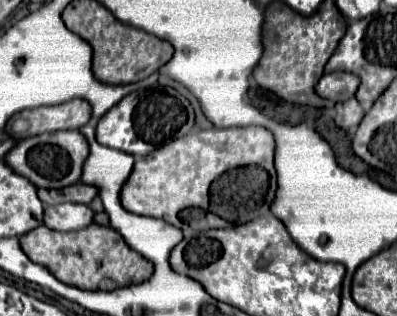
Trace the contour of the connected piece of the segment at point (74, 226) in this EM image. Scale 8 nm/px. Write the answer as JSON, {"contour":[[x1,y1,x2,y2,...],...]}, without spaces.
{"contour":[[46,205,44,225,54,231,78,231,94,221,94,211,90,205]]}

